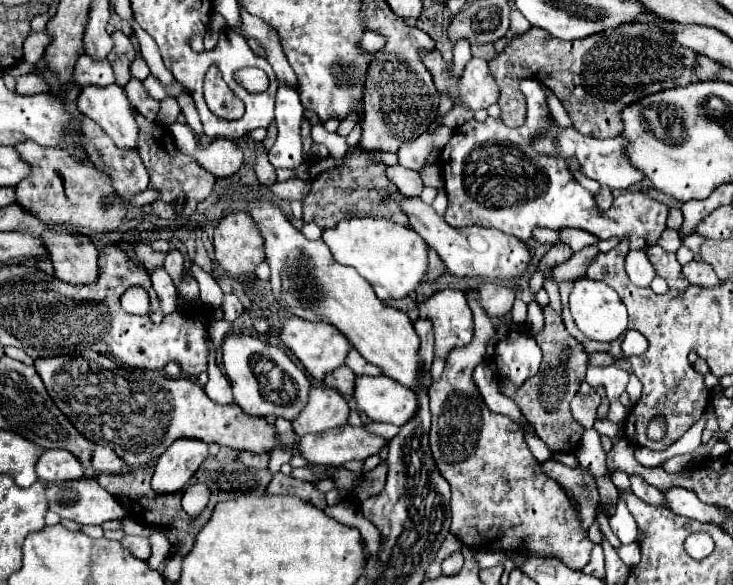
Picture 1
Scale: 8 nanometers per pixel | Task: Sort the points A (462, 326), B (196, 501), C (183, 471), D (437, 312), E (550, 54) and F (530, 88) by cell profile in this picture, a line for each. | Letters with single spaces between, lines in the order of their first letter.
A D
B
C
E
F

